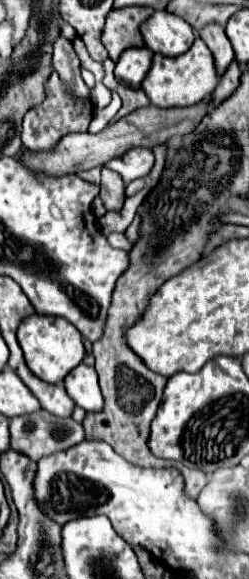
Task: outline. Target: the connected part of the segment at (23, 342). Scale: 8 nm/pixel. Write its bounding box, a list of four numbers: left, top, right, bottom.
[17,313,85,383]

